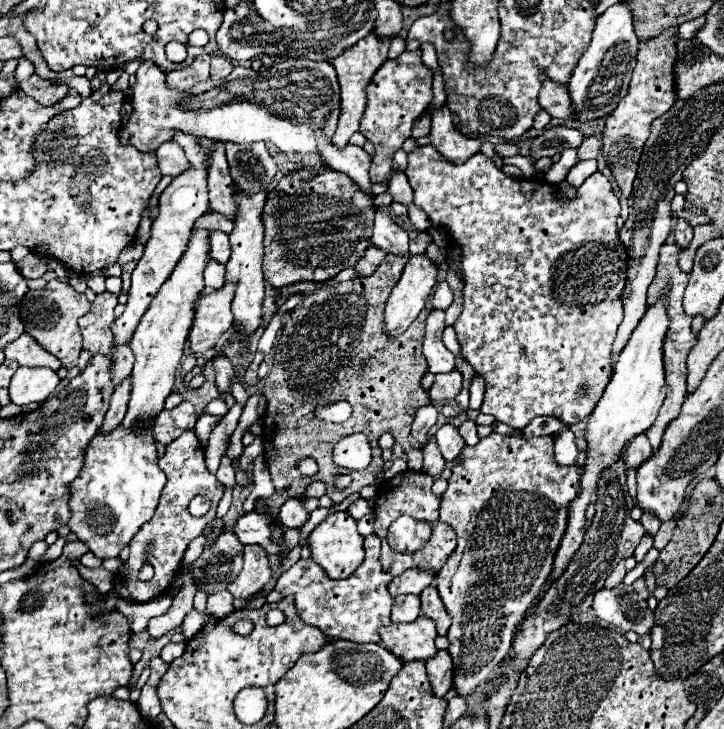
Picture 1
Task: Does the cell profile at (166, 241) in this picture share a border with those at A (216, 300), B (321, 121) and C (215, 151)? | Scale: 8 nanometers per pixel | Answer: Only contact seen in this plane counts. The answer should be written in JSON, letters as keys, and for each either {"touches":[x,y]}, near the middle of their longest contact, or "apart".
{"A":"apart","B":{"touches":[184,134]},"C":{"touches":[208,171]}}

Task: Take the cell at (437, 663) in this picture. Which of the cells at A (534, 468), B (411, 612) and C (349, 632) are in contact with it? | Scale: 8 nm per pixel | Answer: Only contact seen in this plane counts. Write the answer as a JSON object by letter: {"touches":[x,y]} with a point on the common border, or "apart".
{"A":{"touches":[452,666]},"B":"apart","C":"apart"}

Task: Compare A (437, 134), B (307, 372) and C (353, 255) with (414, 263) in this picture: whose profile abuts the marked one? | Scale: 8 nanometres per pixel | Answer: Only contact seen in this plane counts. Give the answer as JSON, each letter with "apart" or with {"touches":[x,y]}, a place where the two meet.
{"A":"apart","B":{"touches":[388,298]},"C":"apart"}

